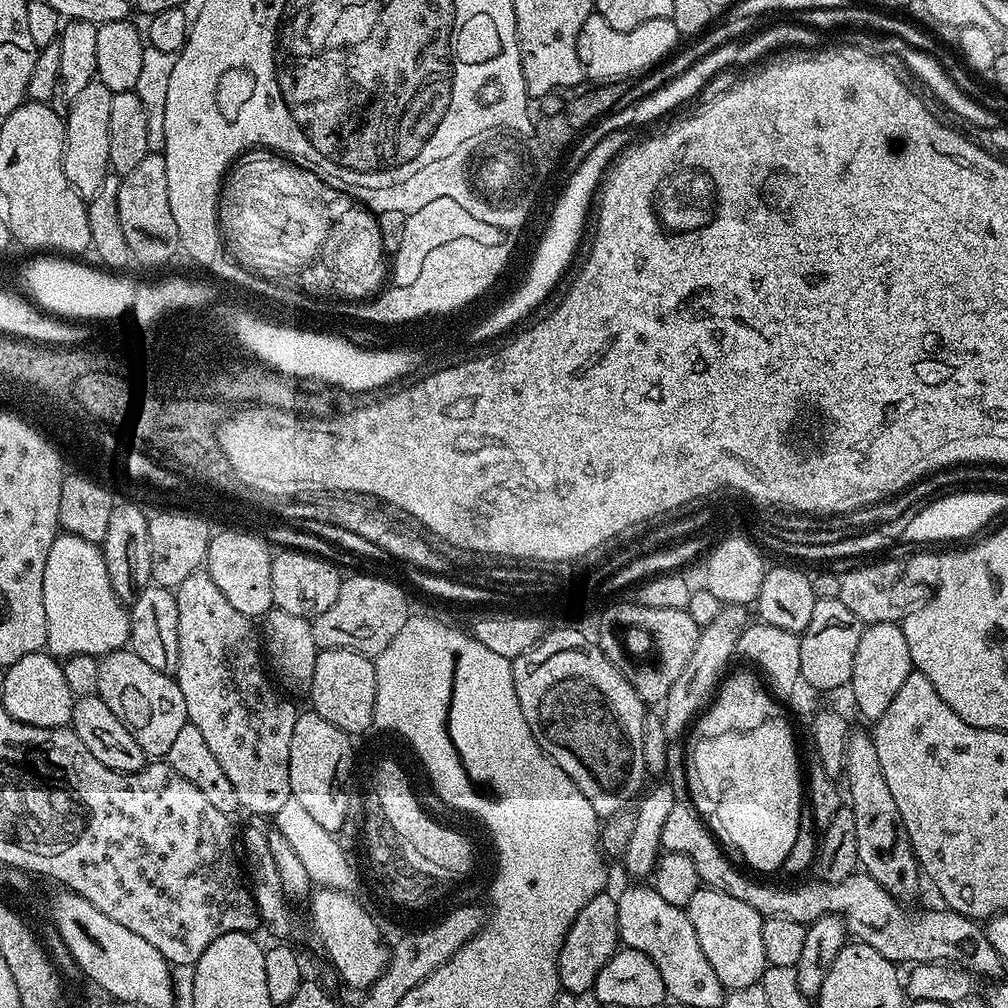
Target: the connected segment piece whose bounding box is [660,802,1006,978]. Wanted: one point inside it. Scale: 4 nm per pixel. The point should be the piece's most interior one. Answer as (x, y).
(931, 936)

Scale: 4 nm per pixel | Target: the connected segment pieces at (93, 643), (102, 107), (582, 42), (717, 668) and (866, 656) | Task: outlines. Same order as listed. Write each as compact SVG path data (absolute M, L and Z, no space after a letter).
M67 534L57 535L56 541L50 546L50 554L46 554L46 570L42 574L42 606L46 606L46 634L48 635L47 651L57 658L69 656L95 656L97 658L107 656L110 652L121 651L129 643L128 638L128 614L129 609L114 594L110 586L110 578L106 574L106 562L101 545L91 544L77 536Z
M99 80L83 87L69 106L64 121L64 173L66 182L84 201L102 190L102 182L110 175L110 102L112 91Z
M593 14L586 18L586 22L582 22L582 30L578 34L578 56L584 67L584 75L589 81L626 80L639 77L668 60L677 51L681 40L678 26L674 26L671 18L654 18L650 22L642 22L642 26L634 26L634 30L614 30L614 26L606 22L606 18Z
M725 603L718 614L703 625L695 644L694 654L690 656L689 662L683 667L681 674L678 674L677 681L670 686L670 693L662 702L664 729L670 738L680 735L696 710L700 709L707 699L713 697L729 667L727 664L730 658L735 655L738 638L749 623L750 617L747 612L749 611L745 605Z
M899 623L869 624L860 635L858 650L854 650L854 670L852 671L852 700L856 708L869 722L886 714L886 706L894 702L894 694L902 690L902 682L914 671L910 658L910 646L906 646L906 634Z

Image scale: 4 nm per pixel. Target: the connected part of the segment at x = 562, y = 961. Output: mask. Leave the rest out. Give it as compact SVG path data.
M602 891L594 898L590 898L590 902L582 906L582 910L578 910L578 918L574 918L562 942L562 950L558 954L556 965L560 987L577 998L583 997L583 992L588 994L593 991L599 971L610 962L620 944L617 897L608 895L607 891Z

